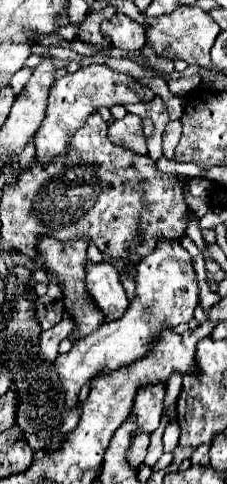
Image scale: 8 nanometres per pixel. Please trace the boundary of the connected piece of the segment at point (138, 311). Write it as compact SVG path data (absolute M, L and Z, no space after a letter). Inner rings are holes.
M159 238L153 254L139 262L137 272L141 274L135 278L137 296L123 318L105 322L97 332L85 336L83 340L77 340L67 354L57 356L57 360L53 362L53 370L59 376L67 410L79 406L77 394L81 386L89 384L93 376L101 374L103 370L113 370L139 360L141 356L145 356L145 352L149 352L147 344L157 338L157 332L161 328L189 322L193 318L193 310L199 298L197 272L193 268L191 254L179 244L179 240Z

